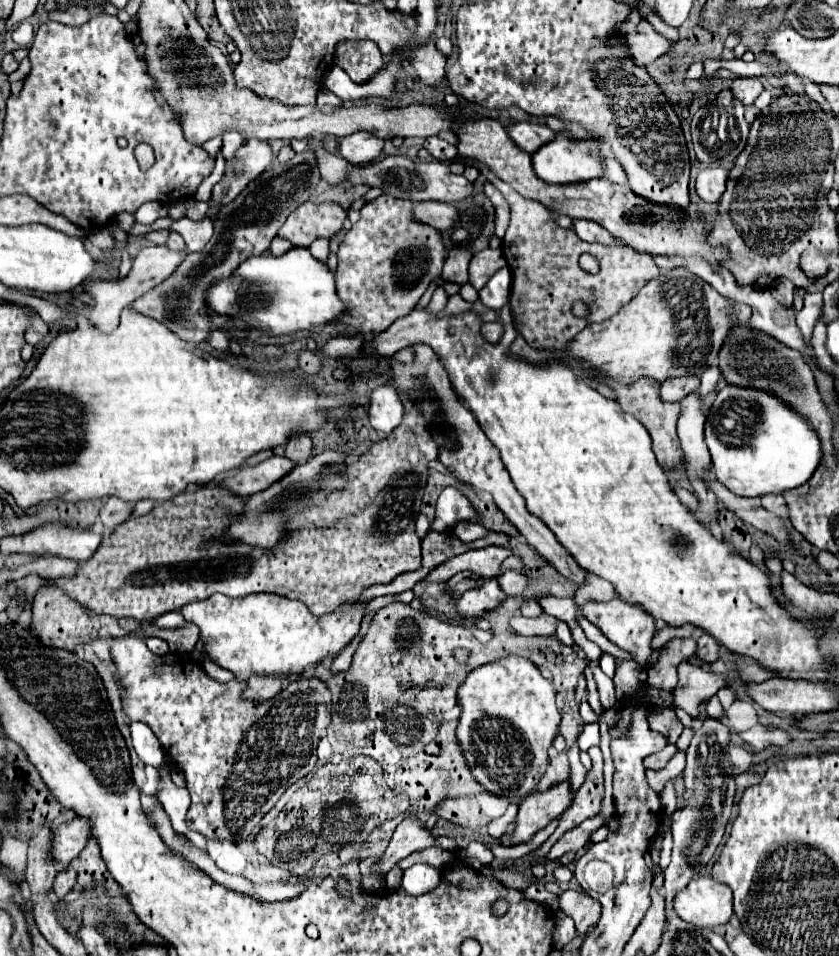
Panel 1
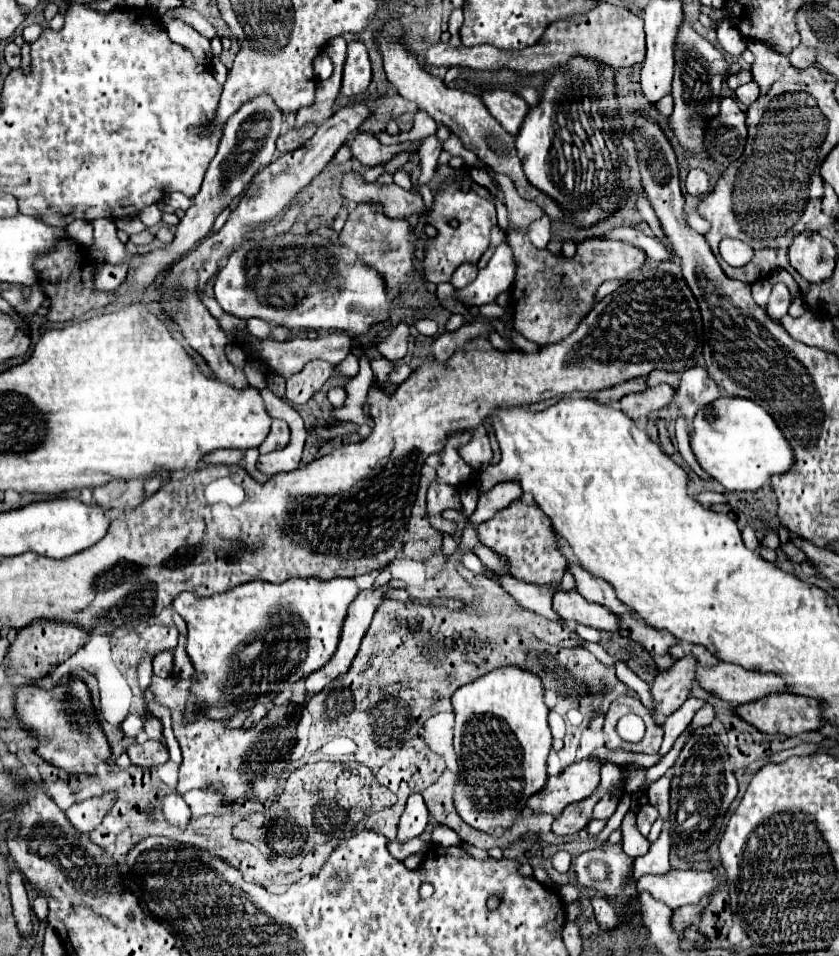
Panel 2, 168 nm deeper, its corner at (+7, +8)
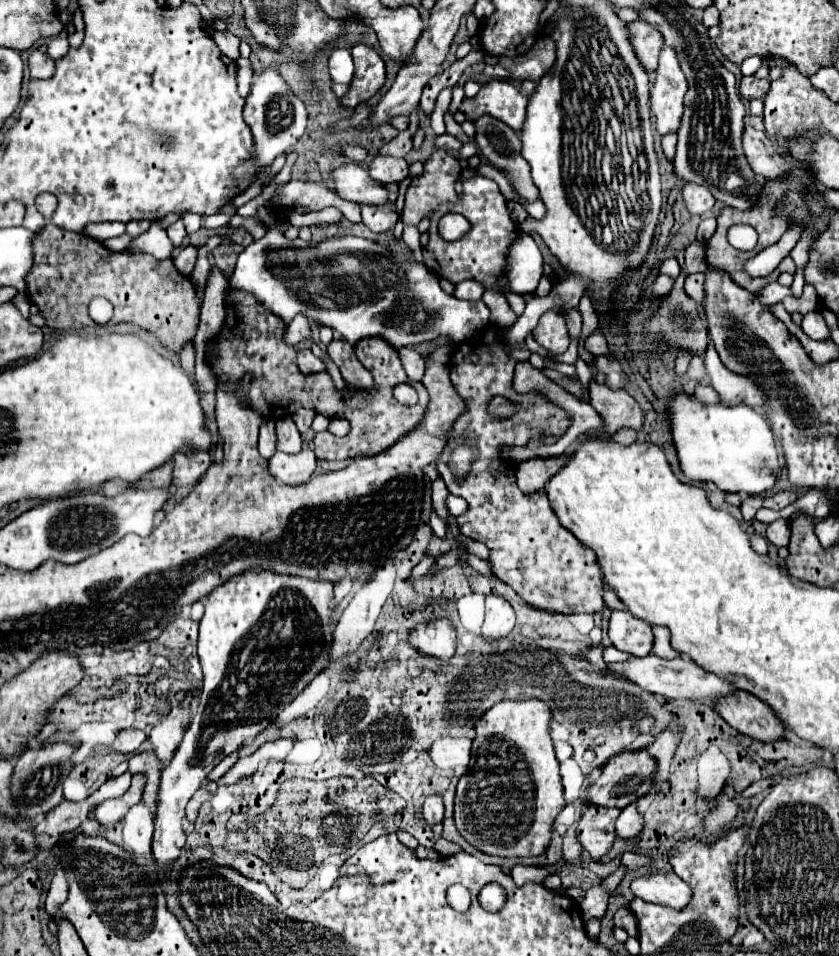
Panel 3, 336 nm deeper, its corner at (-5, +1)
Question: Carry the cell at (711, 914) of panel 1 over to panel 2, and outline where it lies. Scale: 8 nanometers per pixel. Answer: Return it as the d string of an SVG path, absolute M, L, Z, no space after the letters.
M671 869L665 875L647 875L637 881L637 891L647 891L657 901L671 909L699 903L705 895L713 893L721 885L721 879L713 871L677 871Z

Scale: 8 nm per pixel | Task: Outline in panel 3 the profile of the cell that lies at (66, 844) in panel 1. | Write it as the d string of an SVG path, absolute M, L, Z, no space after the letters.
M133 776L131 788L123 796L119 796L115 800L105 800L99 806L95 806L95 810L93 810L95 820L101 826L113 826L113 824L117 824L129 812L129 808L135 806L141 800L143 786L145 786L145 778L143 776Z

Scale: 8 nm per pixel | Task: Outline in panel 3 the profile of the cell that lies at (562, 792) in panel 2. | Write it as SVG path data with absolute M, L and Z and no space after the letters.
M633 750L633 752L621 752L613 756L603 768L599 778L587 788L587 800L589 804L597 806L617 806L625 808L627 804L635 802L643 792L647 792L647 780L651 780L651 756L647 756L647 750Z

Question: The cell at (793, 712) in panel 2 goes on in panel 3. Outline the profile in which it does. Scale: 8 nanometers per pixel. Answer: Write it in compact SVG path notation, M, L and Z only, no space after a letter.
M741 692L739 696L731 696L731 700L713 706L727 724L755 740L775 742L785 738L787 728L783 726L783 720L769 708L769 704L749 692Z

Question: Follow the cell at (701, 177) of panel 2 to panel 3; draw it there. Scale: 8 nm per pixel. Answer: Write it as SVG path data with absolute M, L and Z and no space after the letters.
M695 182L685 184L685 188L683 188L683 198L685 198L687 210L689 210L691 214L697 214L697 216L709 212L709 210L713 208L713 204L715 204L715 198L711 196L709 188L703 186L703 184L695 184Z

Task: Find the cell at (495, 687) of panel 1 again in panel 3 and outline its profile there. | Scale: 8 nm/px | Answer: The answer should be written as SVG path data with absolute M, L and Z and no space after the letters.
M539 698L501 700L491 706L475 722L475 740L471 748L471 762L465 776L457 784L455 796L455 824L461 836L491 856L537 856L545 854L551 840L551 826L555 816L565 806L563 784L559 776L559 762L551 740L551 708Z

